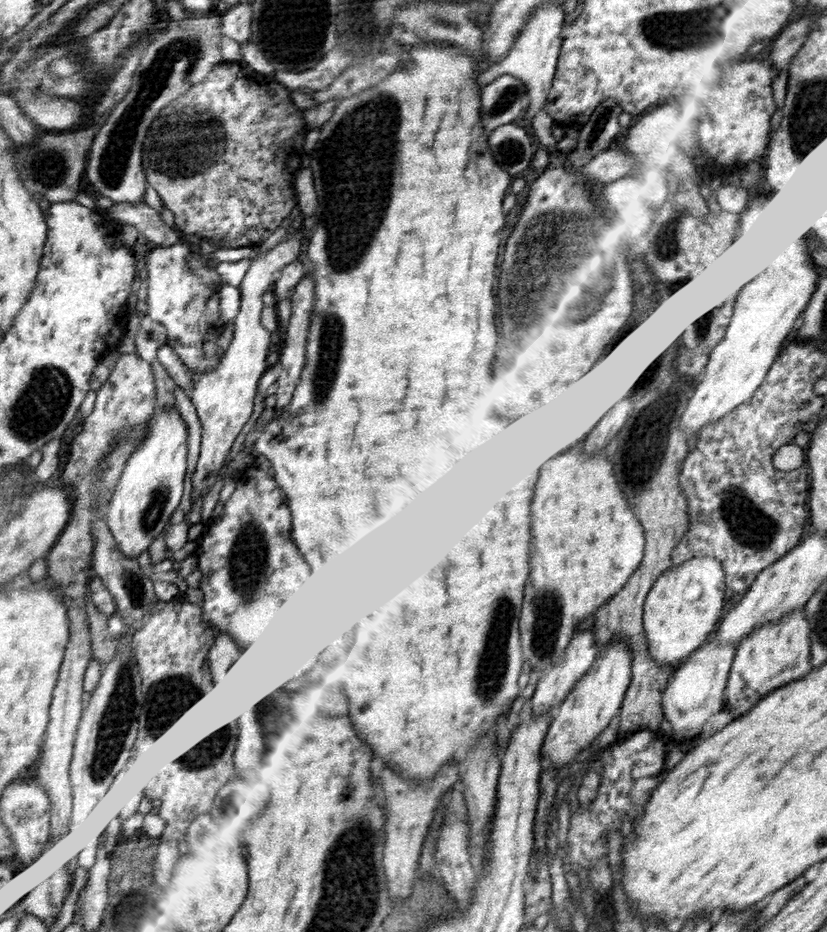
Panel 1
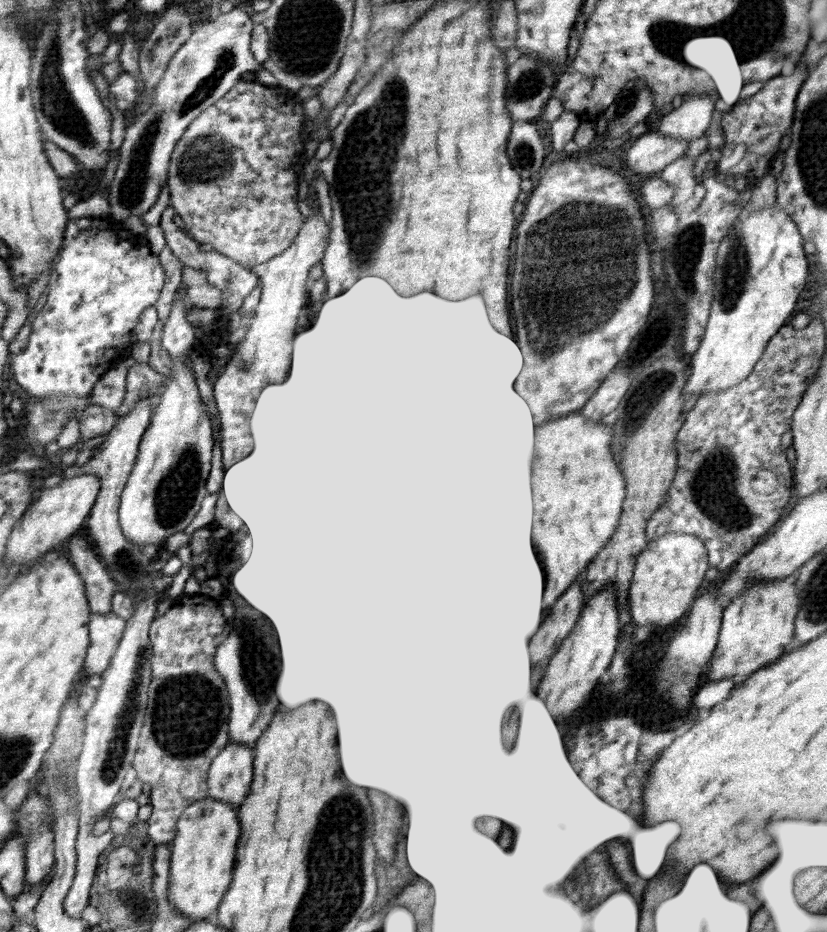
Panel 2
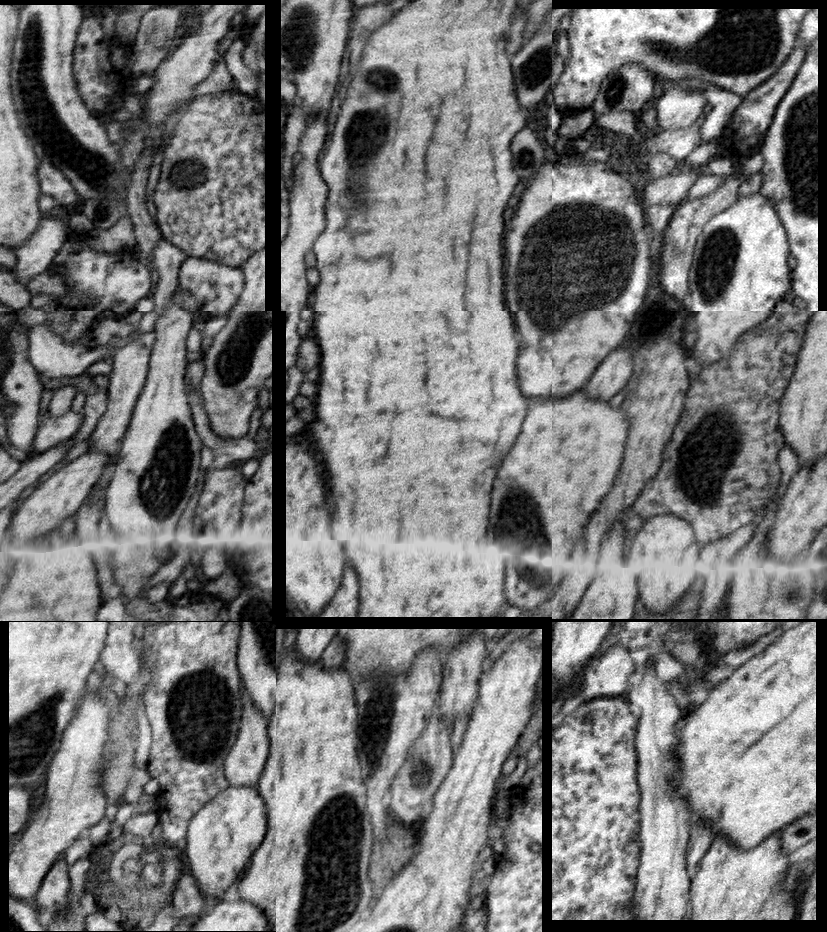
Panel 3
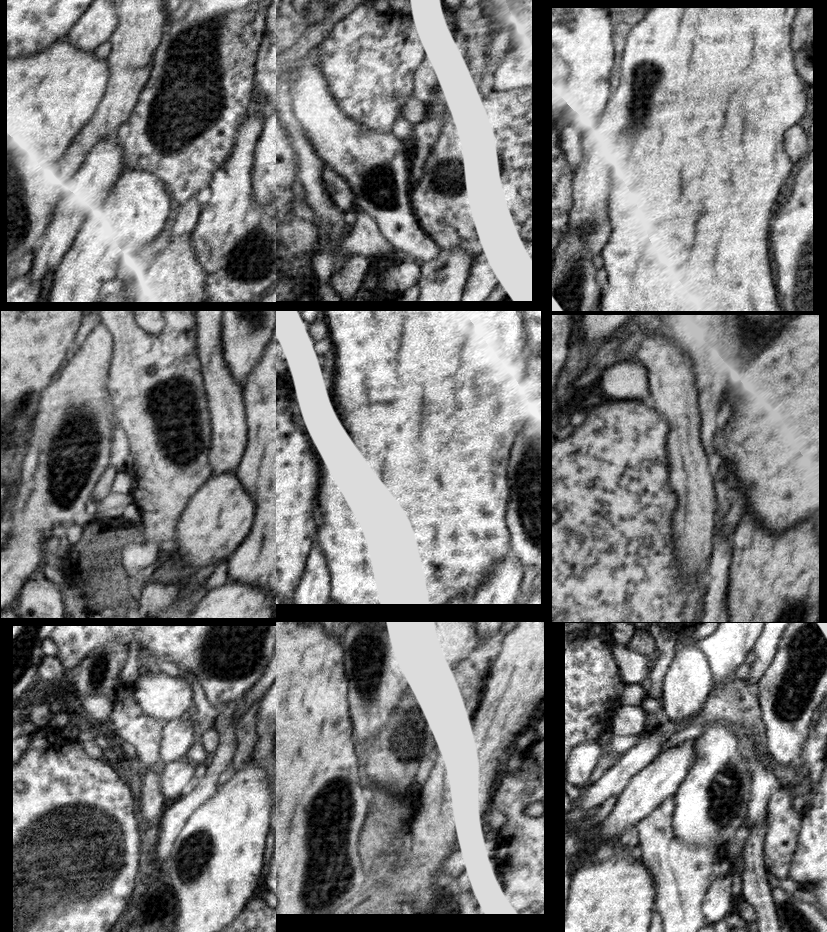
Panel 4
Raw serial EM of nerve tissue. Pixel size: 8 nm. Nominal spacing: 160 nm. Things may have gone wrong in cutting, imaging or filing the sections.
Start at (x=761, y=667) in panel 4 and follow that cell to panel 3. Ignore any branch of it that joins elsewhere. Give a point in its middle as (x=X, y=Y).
(x=217, y=287)

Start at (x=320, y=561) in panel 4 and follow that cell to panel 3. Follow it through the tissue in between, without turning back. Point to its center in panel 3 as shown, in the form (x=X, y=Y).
(x=312, y=640)

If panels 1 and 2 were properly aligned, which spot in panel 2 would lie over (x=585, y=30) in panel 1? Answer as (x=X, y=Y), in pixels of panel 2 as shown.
(x=598, y=33)

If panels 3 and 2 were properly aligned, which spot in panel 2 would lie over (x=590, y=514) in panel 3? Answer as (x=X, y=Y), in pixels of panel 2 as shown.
(x=598, y=516)

